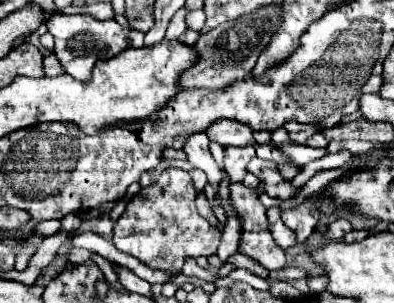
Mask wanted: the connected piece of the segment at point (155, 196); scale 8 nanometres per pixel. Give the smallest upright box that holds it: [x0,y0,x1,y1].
[113,168,221,274]

